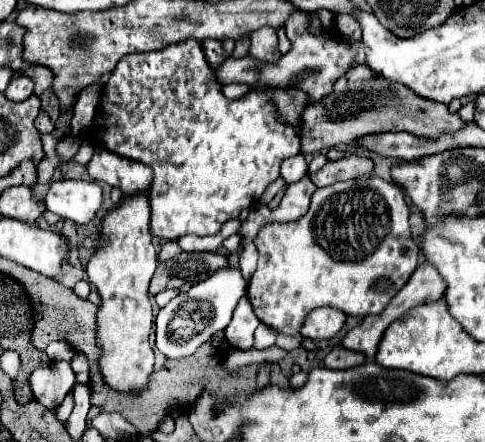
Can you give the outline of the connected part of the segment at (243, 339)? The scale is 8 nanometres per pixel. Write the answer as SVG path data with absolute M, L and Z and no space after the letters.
M246 297L240 299L236 305L236 311L232 315L230 325L226 327L226 339L236 349L250 349L254 345L254 331L260 325L260 319L256 319L256 313L252 311Z

